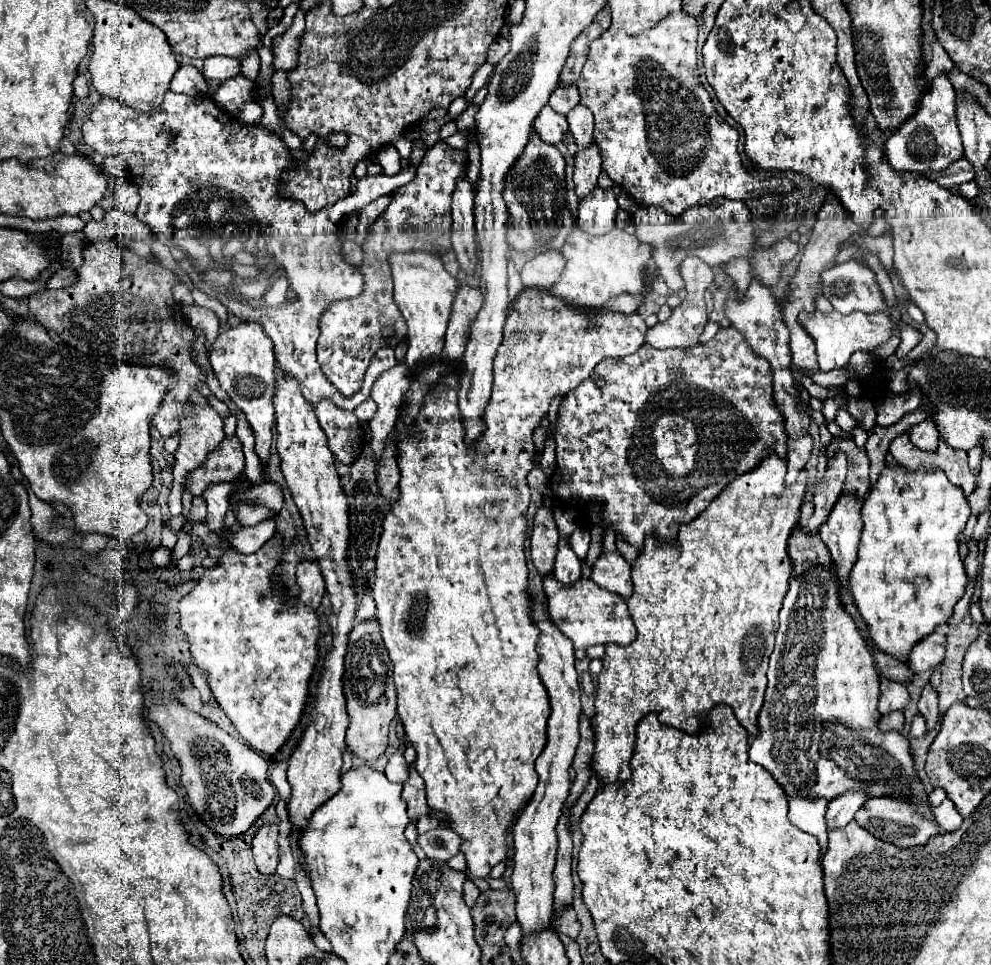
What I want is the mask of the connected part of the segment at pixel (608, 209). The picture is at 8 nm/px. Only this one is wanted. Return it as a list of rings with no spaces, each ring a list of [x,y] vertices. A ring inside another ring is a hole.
[[[594,189],[586,199],[580,201],[578,209],[578,227],[590,235],[610,233],[616,227],[618,203],[612,189]]]

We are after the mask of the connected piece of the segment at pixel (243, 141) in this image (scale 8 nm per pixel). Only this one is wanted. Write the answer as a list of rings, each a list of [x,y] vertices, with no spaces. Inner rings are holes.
[[[168,91],[168,93],[164,95],[162,105],[160,105],[156,111],[152,111],[150,115],[138,113],[138,111],[134,111],[132,107],[124,105],[122,101],[102,99],[100,103],[96,103],[96,105],[92,107],[88,119],[86,119],[84,125],[82,125],[82,133],[84,133],[84,141],[94,149],[94,153],[96,153],[100,159],[106,159],[106,157],[122,157],[122,159],[128,163],[132,183],[138,187],[138,193],[140,193],[140,205],[138,205],[136,217],[138,217],[138,221],[146,223],[146,225],[152,229],[152,235],[154,235],[158,241],[166,243],[168,247],[176,249],[176,231],[184,231],[184,229],[198,229],[198,231],[200,231],[204,225],[212,225],[212,227],[214,227],[222,217],[226,217],[228,221],[238,223],[238,221],[240,221],[240,215],[242,215],[242,223],[240,223],[240,225],[242,225],[242,245],[244,245],[246,249],[254,249],[254,251],[252,251],[254,255],[248,255],[248,265],[238,265],[238,263],[236,263],[236,265],[230,265],[230,263],[228,263],[228,265],[204,265],[204,263],[200,263],[200,261],[194,261],[192,255],[176,255],[176,251],[172,251],[172,255],[176,257],[176,261],[180,263],[180,267],[190,275],[190,281],[194,283],[194,287],[198,287],[198,289],[204,291],[206,295],[218,299],[218,301],[220,301],[222,305],[226,305],[228,311],[234,313],[240,321],[258,321],[258,323],[264,327],[266,335],[274,341],[276,361],[278,361],[282,373],[286,373],[286,375],[290,375],[290,377],[294,377],[294,379],[298,381],[298,385],[300,385],[300,389],[302,389],[302,397],[306,397],[306,401],[318,403],[322,397],[326,397],[326,399],[334,401],[338,407],[348,409],[348,411],[352,411],[354,407],[358,407],[358,405],[364,401],[364,395],[362,395],[362,393],[356,393],[356,395],[352,395],[352,397],[342,397],[342,393],[338,393],[338,389],[334,389],[334,385],[330,385],[328,377],[322,373],[322,369],[320,369],[320,365],[318,365],[318,359],[316,359],[316,339],[318,339],[318,333],[320,333],[318,323],[320,323],[322,313],[326,313],[326,309],[328,309],[334,301],[352,299],[352,297],[360,295],[360,293],[362,293],[362,287],[364,287],[364,281],[362,281],[364,277],[362,277],[362,273],[358,271],[358,267],[346,263],[344,257],[342,257],[342,241],[340,241],[340,237],[338,237],[338,223],[342,221],[342,217],[344,217],[346,213],[352,213],[352,211],[356,211],[356,209],[364,209],[370,201],[378,199],[380,195],[388,195],[388,193],[392,193],[394,189],[398,189],[398,187],[410,183],[410,181],[414,179],[414,175],[416,175],[416,169],[414,169],[414,167],[402,169],[402,171],[400,171],[398,175],[394,175],[394,177],[388,177],[388,175],[384,175],[384,173],[382,173],[382,175],[374,175],[374,177],[372,177],[372,175],[366,175],[366,177],[358,179],[358,185],[356,185],[354,193],[348,193],[348,197],[344,197],[344,199],[338,201],[336,205],[326,205],[326,209],[320,209],[318,213],[310,213],[310,211],[306,209],[306,205],[302,205],[302,201],[294,201],[292,197],[282,197],[282,193],[278,193],[278,173],[282,173],[282,169],[290,169],[290,165],[294,165],[294,161],[296,161],[296,159],[292,157],[288,145],[286,145],[284,139],[280,137],[280,133],[270,131],[270,129],[264,127],[264,125],[252,127],[252,125],[242,123],[240,119],[236,119],[236,117],[228,115],[224,109],[220,109],[220,107],[214,103],[214,99],[208,97],[208,95],[194,95],[194,97],[188,97],[188,95],[182,95],[182,93]]]

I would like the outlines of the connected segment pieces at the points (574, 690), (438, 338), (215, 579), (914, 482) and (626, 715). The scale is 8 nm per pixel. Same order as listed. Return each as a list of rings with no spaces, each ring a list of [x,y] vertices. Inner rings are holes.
[[[534,601],[534,621],[540,629],[538,653],[540,663],[538,671],[542,681],[546,683],[552,713],[548,719],[548,743],[540,757],[536,759],[536,773],[540,777],[538,787],[518,817],[512,833],[514,833],[514,871],[510,877],[510,887],[516,893],[516,919],[522,925],[524,933],[532,933],[544,927],[550,927],[552,917],[552,895],[554,895],[554,881],[552,871],[556,863],[556,823],[562,815],[564,801],[570,793],[570,777],[568,767],[572,765],[580,735],[578,735],[578,717],[580,717],[580,685],[578,673],[574,669],[574,647],[572,641],[566,639],[558,627],[548,619],[548,615],[540,609],[540,603]]]
[[[410,251],[410,253],[390,253],[388,263],[394,277],[394,301],[400,307],[406,325],[408,325],[408,353],[406,365],[414,365],[440,357],[444,347],[446,323],[450,317],[450,307],[458,289],[458,281],[444,269],[438,255],[428,251]]]
[[[280,537],[270,539],[254,555],[242,555],[234,549],[228,549],[222,555],[220,565],[216,569],[208,569],[200,577],[198,585],[178,603],[180,623],[190,641],[190,653],[194,655],[196,665],[208,671],[208,685],[214,699],[218,701],[226,717],[234,723],[240,737],[256,751],[268,755],[274,755],[284,745],[284,741],[300,721],[308,695],[308,679],[318,655],[316,639],[320,635],[314,609],[302,605],[300,601],[282,601],[282,597],[276,595],[278,579],[274,575],[274,567],[280,561],[280,555]]]
[[[886,465],[878,481],[870,485],[860,513],[864,531],[858,559],[848,577],[850,591],[854,595],[858,613],[868,625],[868,635],[874,647],[898,657],[900,661],[906,661],[910,649],[922,637],[930,635],[936,625],[948,623],[954,605],[964,595],[966,571],[958,553],[958,535],[964,531],[972,515],[970,505],[962,487],[952,485],[942,469],[920,467],[912,471],[902,465]]]
[[[776,453],[764,457],[754,469],[738,475],[730,485],[726,485],[726,489],[714,497],[714,501],[690,523],[682,523],[678,529],[678,537],[672,543],[660,543],[654,535],[646,537],[644,547],[640,549],[640,555],[636,557],[636,561],[632,563],[632,581],[634,581],[634,591],[628,599],[628,609],[630,609],[630,617],[636,625],[636,639],[622,647],[622,645],[606,645],[606,655],[604,655],[604,669],[598,675],[598,693],[596,693],[596,715],[594,715],[594,733],[596,733],[596,753],[594,753],[594,761],[592,761],[592,769],[594,773],[604,781],[604,783],[612,783],[612,781],[626,781],[632,773],[630,773],[630,757],[634,755],[634,746],[636,740],[636,723],[646,715],[646,713],[656,713],[658,719],[670,727],[682,729],[686,733],[696,733],[698,727],[702,725],[702,719],[706,717],[706,713],[718,705],[730,705],[734,709],[736,719],[740,721],[740,725],[754,737],[756,731],[756,717],[758,711],[762,707],[764,701],[764,689],[766,689],[766,671],[768,671],[768,657],[772,653],[774,647],[774,635],[778,631],[778,611],[782,605],[782,597],[788,591],[788,583],[794,575],[792,569],[792,561],[786,553],[786,545],[790,539],[790,533],[794,529],[798,529],[800,525],[800,507],[804,503],[804,495],[808,491],[808,475],[806,479],[798,479],[798,483],[786,485],[784,483],[784,475],[786,475],[786,459],[780,459]]]

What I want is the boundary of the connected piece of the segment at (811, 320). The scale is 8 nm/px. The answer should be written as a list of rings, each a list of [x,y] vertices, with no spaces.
[[[832,311],[832,313],[802,313],[800,315],[800,323],[804,325],[804,329],[808,331],[808,335],[816,341],[816,347],[818,347],[818,367],[820,371],[832,371],[832,369],[846,369],[850,355],[854,351],[874,351],[878,345],[886,343],[890,339],[890,335],[894,333],[894,329],[900,331],[900,345],[896,347],[896,355],[898,357],[904,357],[912,347],[918,345],[918,341],[922,339],[922,333],[908,325],[908,323],[896,323],[892,319],[890,313],[862,313],[862,311],[854,311],[850,315],[842,315],[838,311]]]

